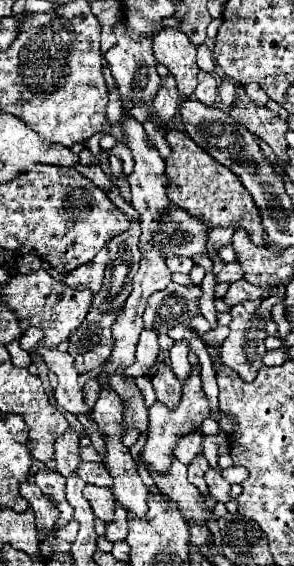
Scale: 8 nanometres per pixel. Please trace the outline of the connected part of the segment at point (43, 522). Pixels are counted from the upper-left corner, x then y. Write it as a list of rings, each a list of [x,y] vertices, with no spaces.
[[[34,482],[20,484],[20,494],[30,502],[30,508],[36,514],[36,528],[44,534],[50,534],[56,530],[56,520],[60,516],[60,510],[54,508],[54,504],[36,488]]]

